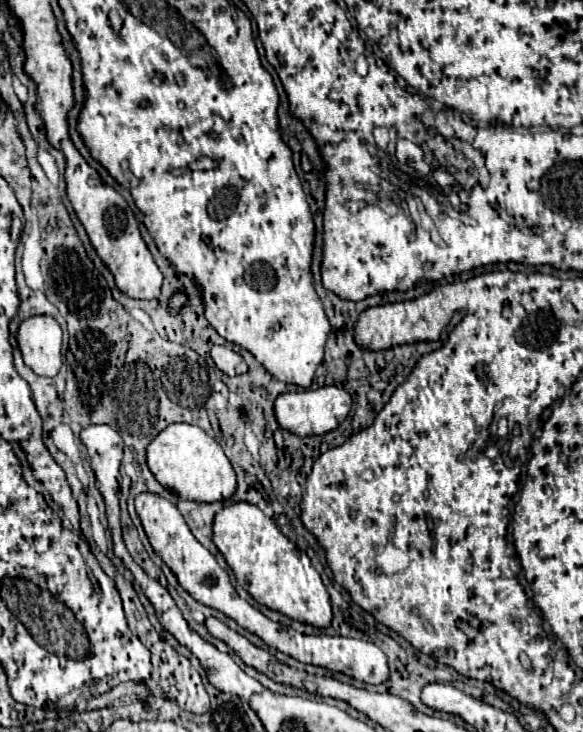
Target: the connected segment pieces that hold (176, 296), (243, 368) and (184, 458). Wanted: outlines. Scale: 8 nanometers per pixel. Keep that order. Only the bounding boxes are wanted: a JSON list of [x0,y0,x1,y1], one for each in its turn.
[[168,290,188,314],[212,346,248,376],[148,424,236,502]]

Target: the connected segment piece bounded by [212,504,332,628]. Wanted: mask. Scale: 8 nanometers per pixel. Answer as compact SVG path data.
M232 504L222 508L214 520L212 540L232 568L238 584L256 602L302 624L316 628L330 626L332 606L320 574L310 564L306 552L296 548L260 508L254 504Z

